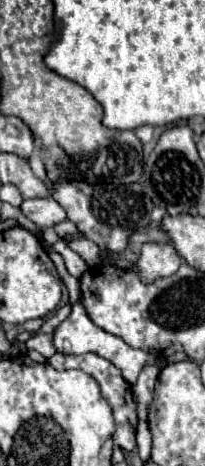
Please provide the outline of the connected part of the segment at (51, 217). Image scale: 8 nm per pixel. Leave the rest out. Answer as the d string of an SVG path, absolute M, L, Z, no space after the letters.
M47 197L43 201L23 201L21 211L39 227L39 229L47 229L47 227L55 227L57 223L61 223L61 205L53 199Z

